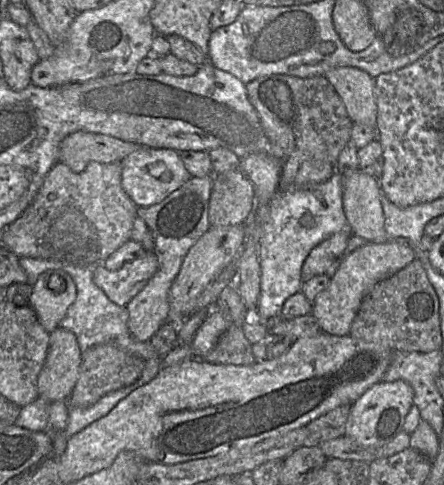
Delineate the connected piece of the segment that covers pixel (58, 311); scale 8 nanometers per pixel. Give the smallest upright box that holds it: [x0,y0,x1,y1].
[29,269,76,332]

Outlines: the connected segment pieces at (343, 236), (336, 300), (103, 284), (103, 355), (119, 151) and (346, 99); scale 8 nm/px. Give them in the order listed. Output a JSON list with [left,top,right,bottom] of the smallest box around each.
[[302,229,351,284],[312,242,416,336],[93,251,158,305],[67,344,144,407],[59,131,142,172],[324,67,376,129]]

